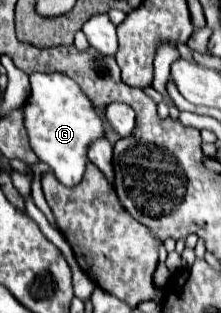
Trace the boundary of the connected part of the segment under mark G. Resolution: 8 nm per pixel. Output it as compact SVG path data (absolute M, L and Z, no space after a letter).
M32 73L30 75L32 93L24 105L24 125L28 129L30 145L34 153L44 161L60 183L72 187L80 183L88 157L88 145L102 137L102 121L96 115L92 103L80 87L62 73Z

